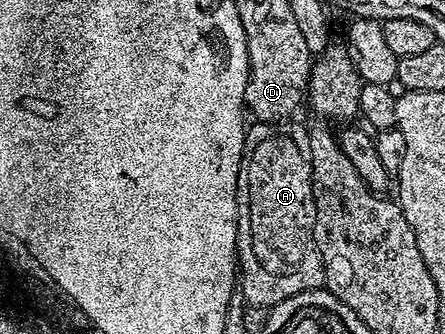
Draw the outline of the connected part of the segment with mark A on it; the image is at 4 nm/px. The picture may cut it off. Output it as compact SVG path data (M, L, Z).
M256 122L245 131L240 187L236 198L236 254L238 288L249 305L271 309L294 294L313 292L324 284L324 264L316 248L316 207L312 193L312 155L305 125Z

